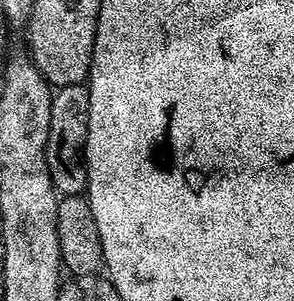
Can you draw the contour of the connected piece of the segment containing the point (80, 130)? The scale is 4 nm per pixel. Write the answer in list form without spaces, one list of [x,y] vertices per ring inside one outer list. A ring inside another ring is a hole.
[[[87,85],[61,86],[52,95],[50,128],[46,144],[48,171],[57,195],[83,195],[88,188],[88,166],[84,163],[84,145],[90,120],[90,96]]]

